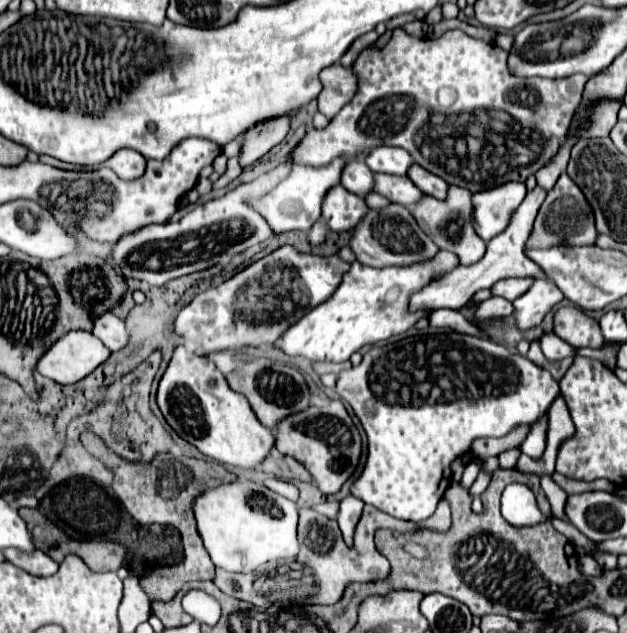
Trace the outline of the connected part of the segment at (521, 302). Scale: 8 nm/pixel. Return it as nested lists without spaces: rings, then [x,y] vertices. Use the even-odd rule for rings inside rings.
[[[536,280],[526,294],[522,294],[520,298],[514,300],[514,308],[516,308],[516,324],[522,332],[540,326],[542,318],[546,316],[546,312],[558,304],[564,298],[564,294],[558,290],[558,286],[550,280]]]

